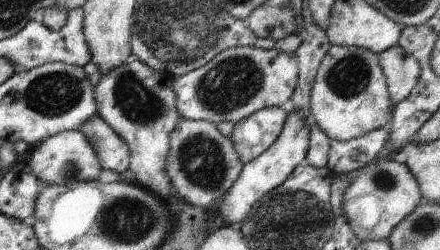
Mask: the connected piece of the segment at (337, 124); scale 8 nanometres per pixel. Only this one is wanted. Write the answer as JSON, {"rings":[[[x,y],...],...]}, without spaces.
{"rings":[[[332,45],[317,70],[310,99],[310,112],[313,121],[331,140],[349,141],[364,136],[376,129],[387,128],[394,106],[389,101],[386,77],[383,75],[380,59],[371,50],[362,47],[345,47]]]}

